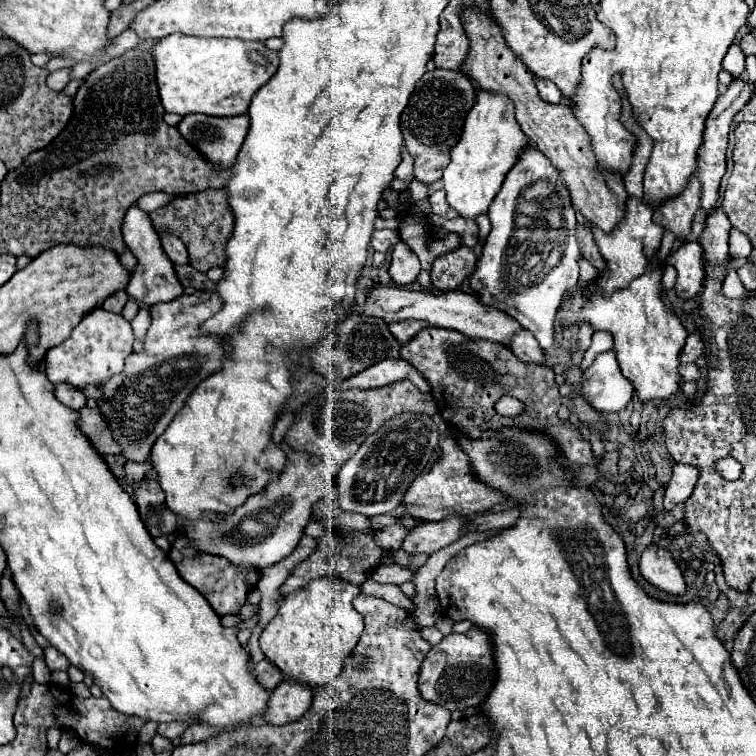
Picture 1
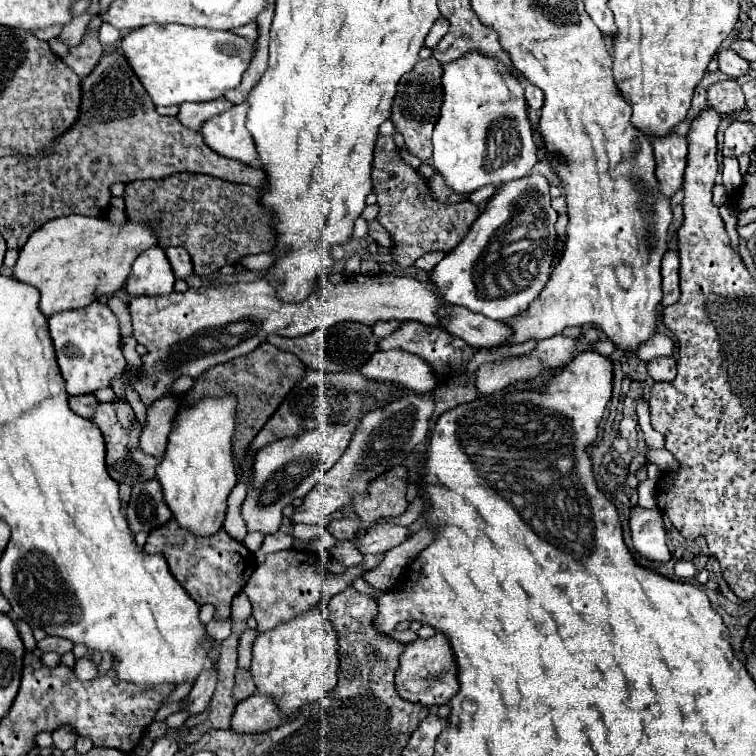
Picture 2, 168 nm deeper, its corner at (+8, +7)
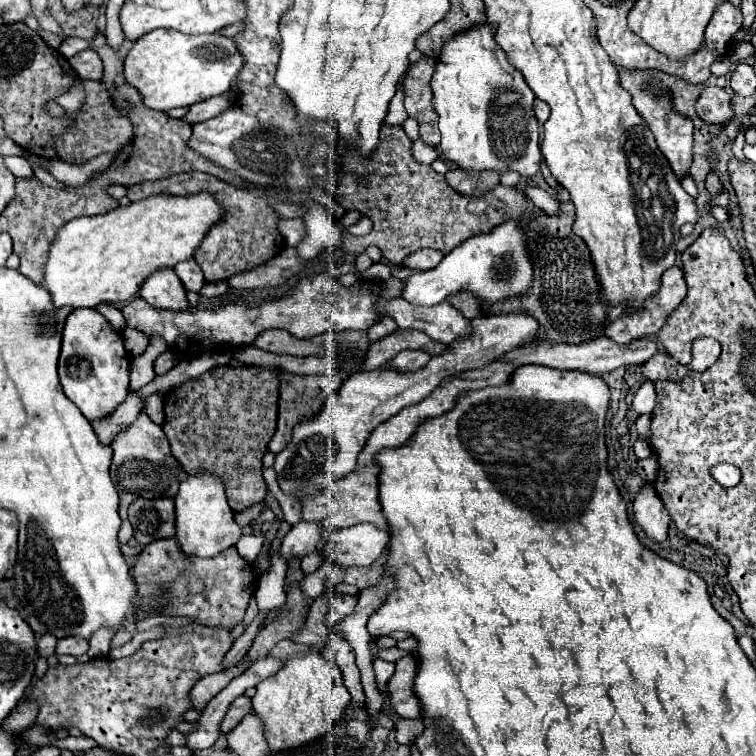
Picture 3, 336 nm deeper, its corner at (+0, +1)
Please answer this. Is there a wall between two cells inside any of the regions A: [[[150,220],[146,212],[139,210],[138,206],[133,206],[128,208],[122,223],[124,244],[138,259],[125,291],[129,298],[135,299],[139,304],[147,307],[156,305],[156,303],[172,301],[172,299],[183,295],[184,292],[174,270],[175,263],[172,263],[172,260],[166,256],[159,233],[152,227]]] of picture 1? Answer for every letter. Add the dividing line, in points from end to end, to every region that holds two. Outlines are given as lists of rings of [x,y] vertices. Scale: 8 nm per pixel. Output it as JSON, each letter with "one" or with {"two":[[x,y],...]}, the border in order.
{"A":"one"}

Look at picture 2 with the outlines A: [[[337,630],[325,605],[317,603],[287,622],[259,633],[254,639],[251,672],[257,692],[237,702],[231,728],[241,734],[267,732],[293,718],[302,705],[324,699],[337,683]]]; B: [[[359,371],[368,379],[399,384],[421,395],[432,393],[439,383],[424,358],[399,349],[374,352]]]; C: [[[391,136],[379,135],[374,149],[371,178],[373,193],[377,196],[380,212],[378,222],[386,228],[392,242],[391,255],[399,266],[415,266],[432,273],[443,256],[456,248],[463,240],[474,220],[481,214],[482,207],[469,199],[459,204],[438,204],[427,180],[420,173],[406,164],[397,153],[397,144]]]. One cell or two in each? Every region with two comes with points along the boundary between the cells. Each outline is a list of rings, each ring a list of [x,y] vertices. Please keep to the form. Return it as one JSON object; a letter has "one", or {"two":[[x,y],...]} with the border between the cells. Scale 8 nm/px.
{"A":{"two":[[257,691],[268,694],[285,718]]},"B":"one","C":{"two":[[447,252],[439,250],[428,251],[414,263],[415,265]]}}

